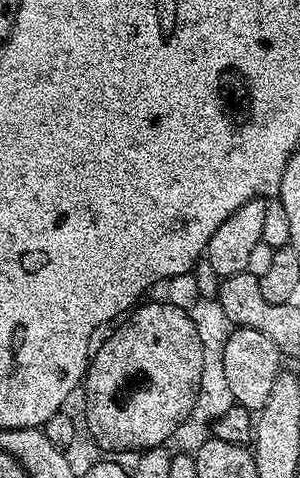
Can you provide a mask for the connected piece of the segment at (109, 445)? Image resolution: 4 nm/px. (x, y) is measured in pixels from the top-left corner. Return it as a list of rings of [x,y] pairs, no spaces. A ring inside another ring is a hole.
[[[166,299],[151,301],[148,305],[146,303],[140,304],[138,307],[130,310],[126,314],[125,320],[119,323],[124,323],[124,325],[116,324],[110,330],[112,333],[108,335],[107,342],[100,349],[98,346],[94,350],[93,356],[90,358],[87,366],[87,376],[85,378],[85,389],[87,385],[87,418],[85,418],[85,424],[87,426],[87,432],[99,444],[100,450],[107,452],[108,449],[111,452],[108,454],[111,455],[119,455],[115,453],[138,455],[145,449],[152,449],[158,445],[166,446],[174,438],[175,434],[178,433],[182,425],[187,422],[187,418],[191,416],[192,411],[195,409],[195,400],[199,394],[199,384],[201,383],[201,367],[203,366],[203,361],[199,358],[199,352],[203,350],[201,347],[203,337],[201,335],[194,337],[196,335],[195,332],[191,330],[189,324],[185,323],[187,312],[188,310],[182,309],[181,307],[173,307]]]

